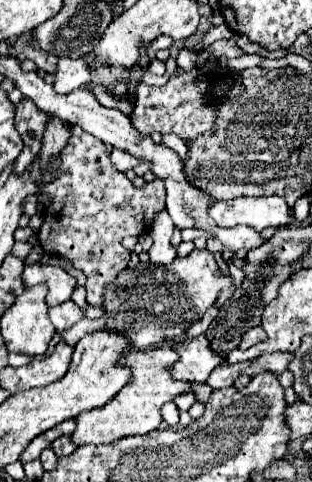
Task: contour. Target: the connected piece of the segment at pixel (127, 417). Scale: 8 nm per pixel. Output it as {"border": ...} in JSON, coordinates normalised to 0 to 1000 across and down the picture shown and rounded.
{"border":[[[526,714],[500,718],[487,726],[442,726],[442,730],[423,726],[423,734],[397,739],[385,747],[385,755],[410,759],[423,768],[423,788],[410,793],[410,801],[397,801],[397,809],[385,809],[385,817],[372,817],[372,826],[359,826],[359,834],[346,834],[346,842],[250,859],[250,867],[244,867],[250,884],[231,900],[231,913],[250,925],[359,921],[385,909],[455,905],[455,900],[500,892],[519,876],[513,846],[532,834],[558,834],[564,822],[577,822],[590,813],[615,813],[609,793],[564,788],[545,776],[545,759],[558,759],[571,747],[577,747],[577,739],[564,734],[564,726],[551,718],[526,718]]]}

